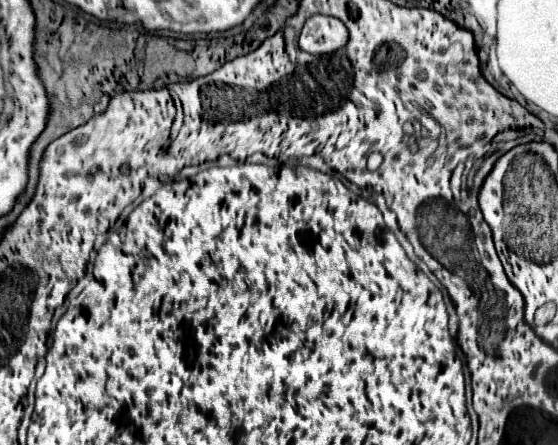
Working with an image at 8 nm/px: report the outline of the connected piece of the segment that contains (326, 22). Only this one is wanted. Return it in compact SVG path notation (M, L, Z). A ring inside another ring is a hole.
M310 16L298 36L298 48L308 54L330 54L344 46L348 38L344 24L334 16Z

